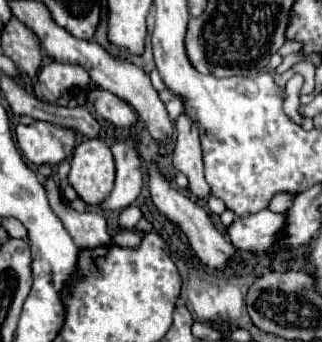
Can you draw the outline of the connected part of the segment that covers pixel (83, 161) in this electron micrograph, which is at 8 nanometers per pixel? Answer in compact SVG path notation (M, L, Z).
M91 138L75 148L69 184L85 204L99 206L107 200L115 184L115 162L103 140Z

